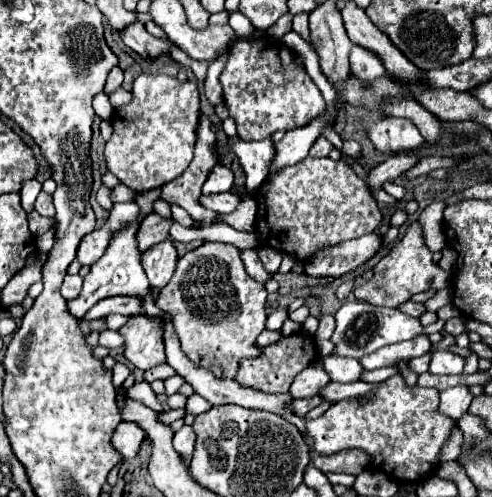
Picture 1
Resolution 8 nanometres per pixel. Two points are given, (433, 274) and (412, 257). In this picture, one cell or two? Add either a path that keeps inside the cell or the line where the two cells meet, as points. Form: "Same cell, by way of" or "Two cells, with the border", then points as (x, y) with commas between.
Same cell, by way of (420, 271)

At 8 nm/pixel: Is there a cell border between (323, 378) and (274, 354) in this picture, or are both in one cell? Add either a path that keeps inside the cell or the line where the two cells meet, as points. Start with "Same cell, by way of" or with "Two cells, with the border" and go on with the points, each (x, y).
Two cells, with the border (289, 393), (296, 374), (307, 368), (311, 361), (319, 355)

